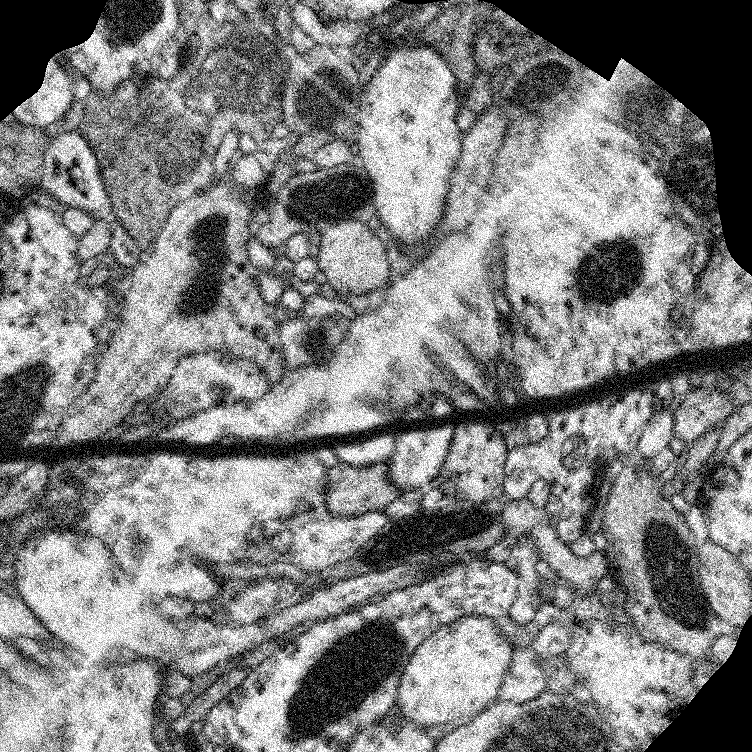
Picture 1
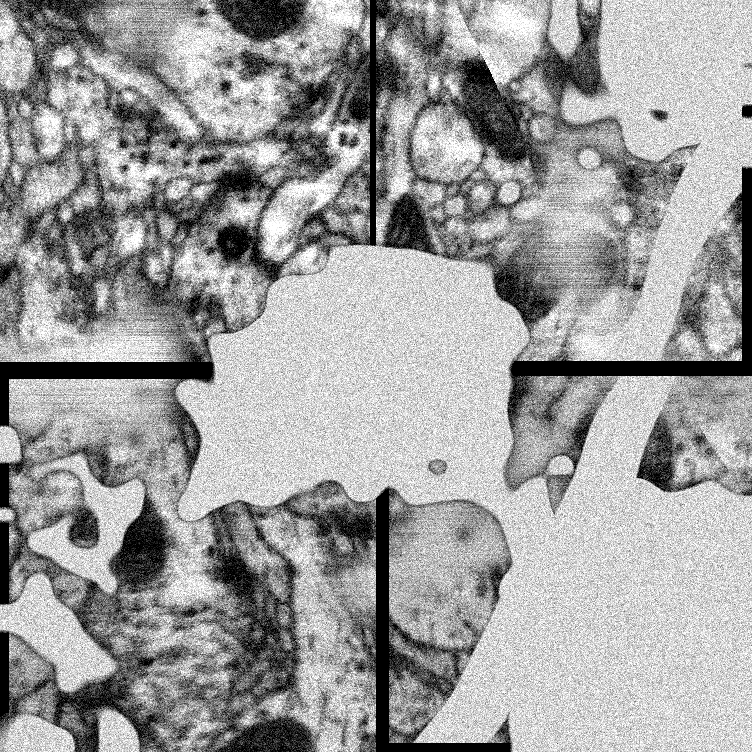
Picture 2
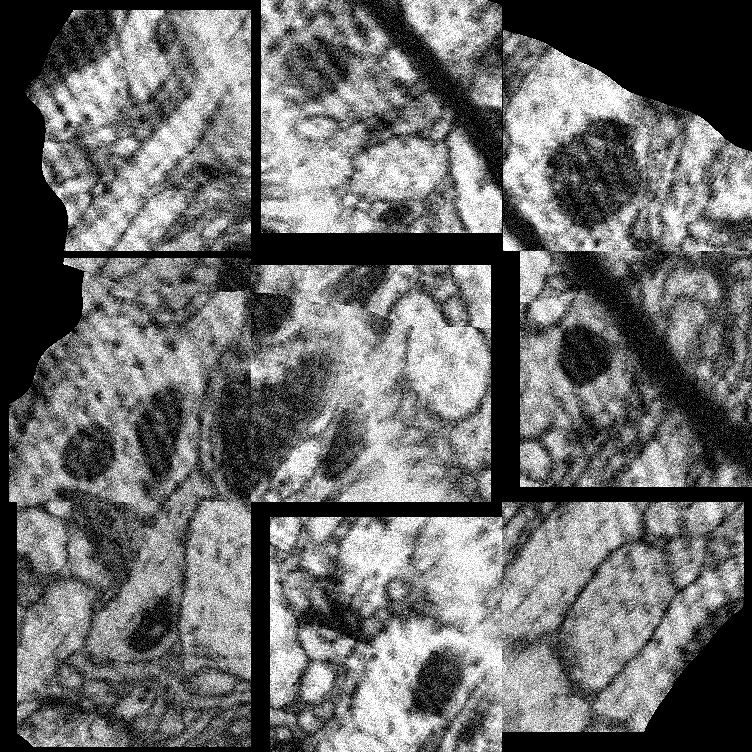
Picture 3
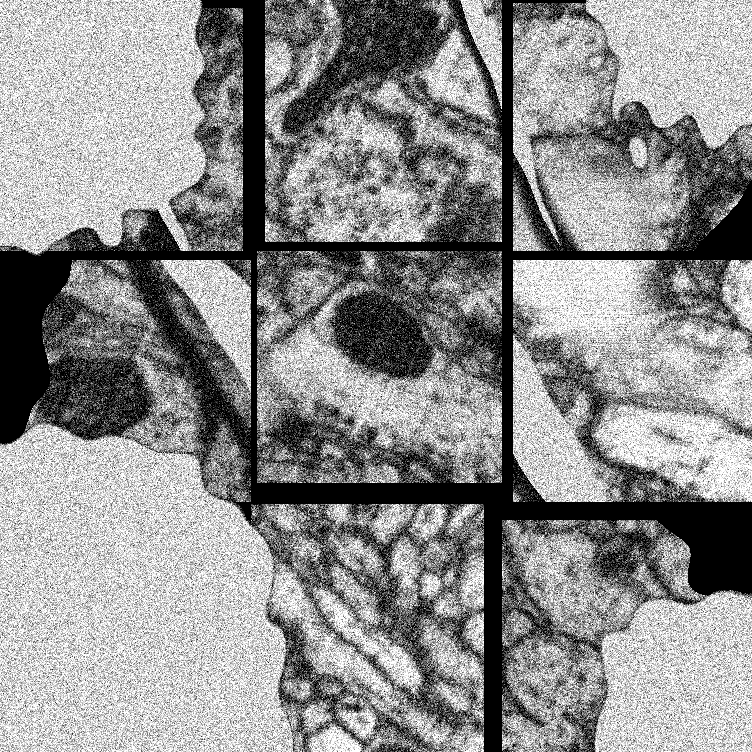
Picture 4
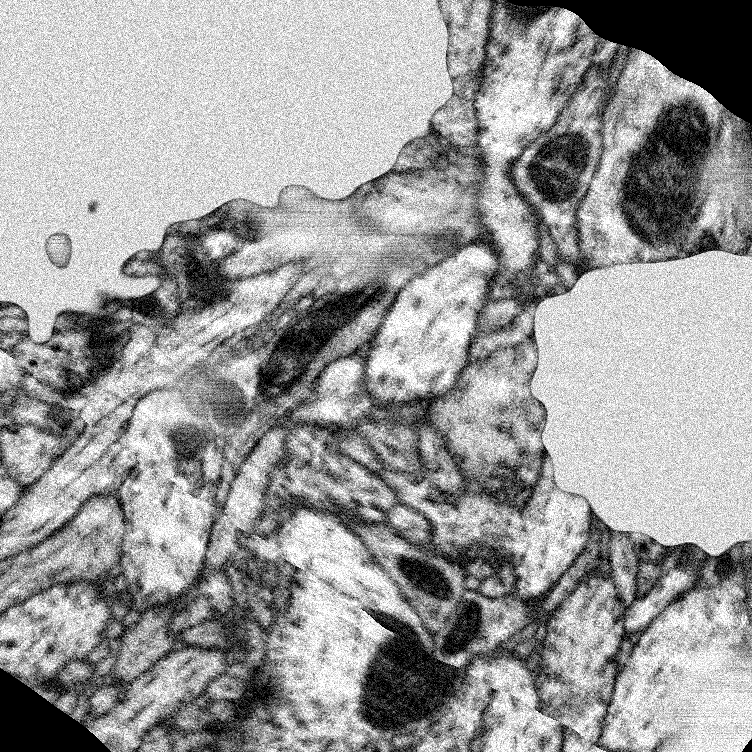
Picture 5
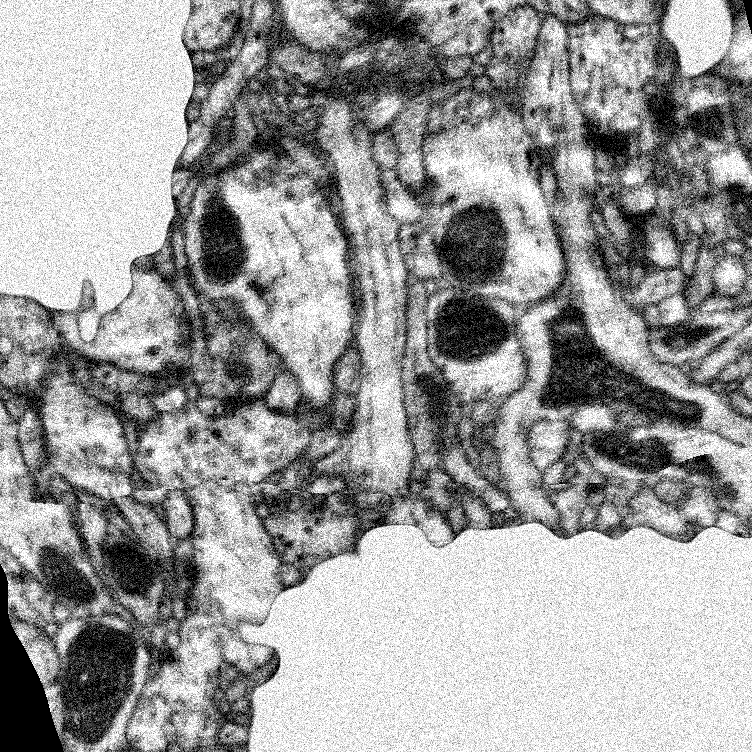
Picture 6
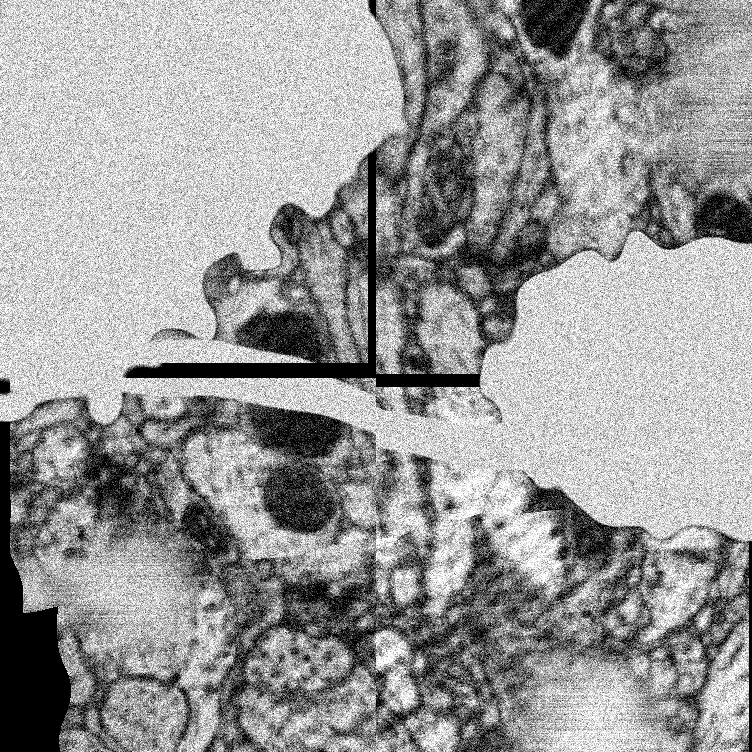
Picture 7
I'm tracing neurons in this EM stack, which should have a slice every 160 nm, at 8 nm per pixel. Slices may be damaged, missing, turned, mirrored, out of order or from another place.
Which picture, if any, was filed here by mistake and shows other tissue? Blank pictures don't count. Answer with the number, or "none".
none

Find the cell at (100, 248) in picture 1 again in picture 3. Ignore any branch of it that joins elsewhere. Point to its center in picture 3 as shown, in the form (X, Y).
(159, 211)

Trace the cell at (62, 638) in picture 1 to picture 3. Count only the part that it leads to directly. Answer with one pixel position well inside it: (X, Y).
(236, 617)

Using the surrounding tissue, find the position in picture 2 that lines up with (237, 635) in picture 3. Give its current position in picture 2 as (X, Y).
(450, 600)

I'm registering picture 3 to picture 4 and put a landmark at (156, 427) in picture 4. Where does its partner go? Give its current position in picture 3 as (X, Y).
(559, 223)

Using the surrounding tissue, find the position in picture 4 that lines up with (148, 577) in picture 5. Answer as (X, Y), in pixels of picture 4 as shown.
(597, 92)

